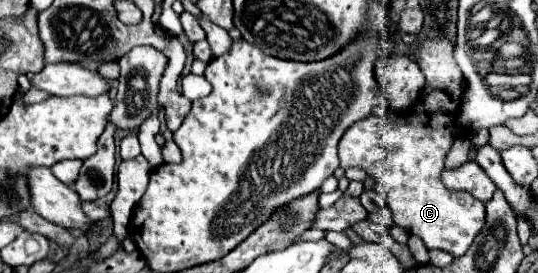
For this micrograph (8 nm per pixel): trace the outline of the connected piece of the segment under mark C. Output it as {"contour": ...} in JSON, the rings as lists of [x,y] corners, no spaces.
{"contour":[[[445,36],[425,38],[415,50],[415,62],[425,74],[421,100],[411,112],[391,118],[371,114],[343,134],[339,140],[341,168],[363,168],[374,178],[374,189],[393,212],[393,222],[409,234],[419,236],[429,250],[445,250],[463,256],[485,224],[485,204],[465,192],[451,192],[441,182],[441,170],[451,144],[467,130],[457,128],[457,112],[465,92],[465,78],[453,58],[453,42]]]}

